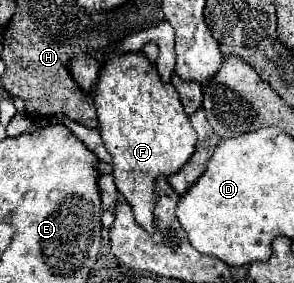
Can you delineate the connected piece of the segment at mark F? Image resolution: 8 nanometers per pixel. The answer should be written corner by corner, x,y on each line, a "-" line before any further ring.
143,53
109,55
99,73
93,99
105,149
113,155
115,187
131,205
137,223
145,231
155,231
155,183
159,177
177,173
193,155
197,143
195,129
183,111
175,87
161,81
155,65

